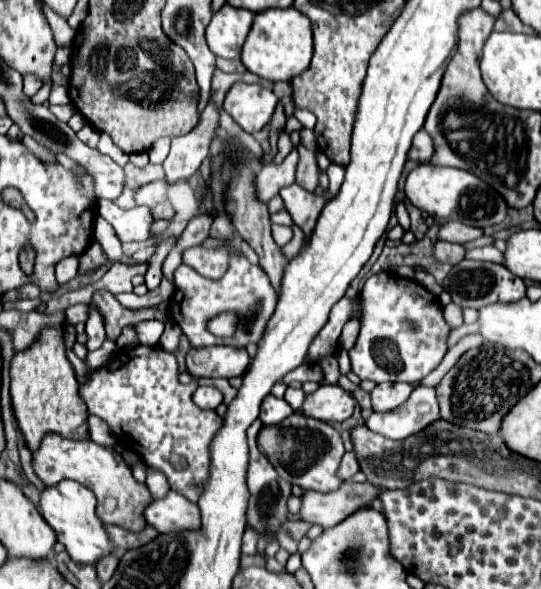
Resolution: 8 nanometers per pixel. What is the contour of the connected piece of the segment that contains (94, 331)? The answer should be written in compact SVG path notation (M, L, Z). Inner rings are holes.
M87 303L87 307L89 307L89 317L87 317L87 321L85 321L85 325L87 325L85 333L89 335L87 349L93 351L93 349L99 349L99 347L103 345L103 341L107 339L107 337L105 337L105 321L103 321L103 315L101 315L101 311L97 309L95 303Z

